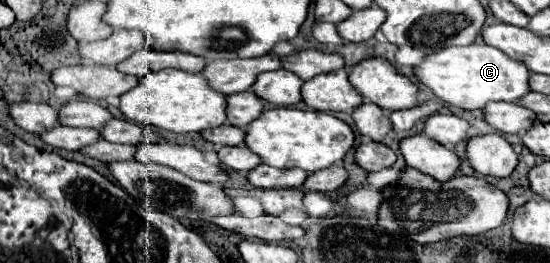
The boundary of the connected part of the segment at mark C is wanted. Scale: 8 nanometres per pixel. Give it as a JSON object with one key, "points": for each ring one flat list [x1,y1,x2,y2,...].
{"points":[[472,43,468,47,446,47,446,49,440,49,436,53,426,55,424,61,414,67,414,75,442,103,452,105,452,107,460,107,460,109,482,109,490,101,510,101,510,103,514,103,514,101,522,99,528,93,526,83,528,83,528,77,532,73,526,71,524,63,512,61,508,55,502,55,502,51,498,51,494,47,484,47,484,43]]}

